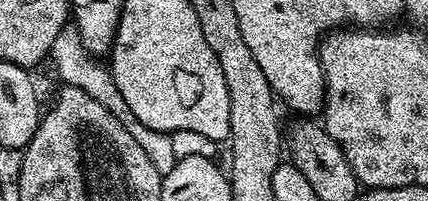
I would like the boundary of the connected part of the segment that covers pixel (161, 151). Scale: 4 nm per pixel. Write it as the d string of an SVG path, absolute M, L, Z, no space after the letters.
M68 22L61 28L56 40L53 42L53 46L50 48L50 58L51 61L54 60L56 74L62 80L60 82L63 85L72 85L76 86L77 89L84 90L86 94L96 99L100 106L104 106L106 110L129 129L132 138L139 143L141 150L151 159L157 173L166 176L173 170L177 160L173 153L169 133L152 131L150 127L139 124L135 115L132 114L132 110L129 109L128 102L121 97L120 90L117 89L116 82L112 78L109 69L87 50L83 39L80 37L80 30L74 23Z

